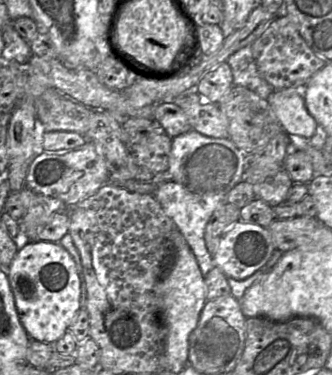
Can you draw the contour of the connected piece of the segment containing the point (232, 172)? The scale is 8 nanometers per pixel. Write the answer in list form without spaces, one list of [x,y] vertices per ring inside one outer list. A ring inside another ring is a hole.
[[[191,129],[172,138],[168,169],[150,181],[157,185],[155,198],[190,246],[203,276],[215,266],[205,243],[206,225],[228,192],[243,180],[247,166],[247,154],[229,138],[208,137]]]

